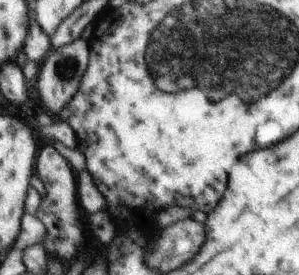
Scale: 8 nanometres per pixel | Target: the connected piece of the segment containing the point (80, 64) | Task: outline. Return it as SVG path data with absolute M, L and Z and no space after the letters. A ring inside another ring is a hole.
M78 39L73 44L67 44L67 46L55 49L53 54L45 60L39 70L37 79L39 96L43 108L49 112L48 114L63 118L63 110L77 96L90 61L90 44L87 39Z

